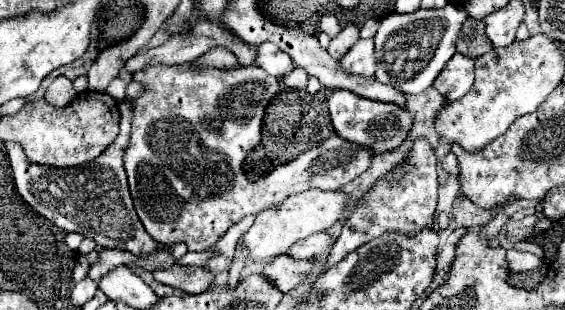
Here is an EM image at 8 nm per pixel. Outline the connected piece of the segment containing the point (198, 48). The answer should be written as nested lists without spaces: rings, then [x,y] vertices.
[[[200,17],[200,21],[196,23],[196,27],[194,27],[194,31],[192,33],[184,33],[184,35],[172,35],[166,43],[162,43],[160,47],[154,47],[154,49],[150,49],[150,51],[146,51],[146,53],[138,53],[138,55],[134,55],[134,57],[130,57],[128,61],[126,61],[126,65],[124,65],[124,69],[128,69],[130,73],[136,73],[136,71],[142,71],[142,69],[146,69],[146,67],[150,67],[150,65],[184,65],[184,63],[190,63],[190,61],[194,61],[196,57],[200,57],[202,53],[208,53],[212,47],[226,47],[228,51],[232,51],[236,57],[238,57],[238,61],[240,61],[240,65],[250,65],[252,61],[254,61],[254,57],[256,57],[256,49],[252,47],[252,45],[246,45],[246,43],[242,43],[240,39],[236,39],[236,37],[232,37],[230,33],[226,33],[220,25],[212,25],[210,21],[204,21],[204,17]]]

